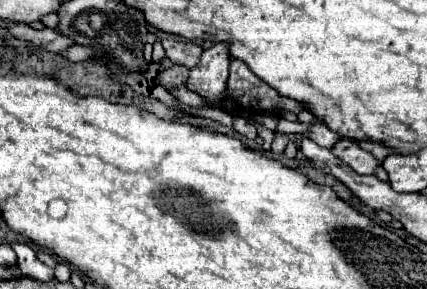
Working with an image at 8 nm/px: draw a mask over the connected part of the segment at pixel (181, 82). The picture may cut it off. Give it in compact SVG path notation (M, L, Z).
M173 64L171 68L163 70L159 74L159 82L163 88L167 90L173 90L173 88L179 88L179 86L185 86L187 84L187 78L189 78L189 68L181 66L181 64Z

